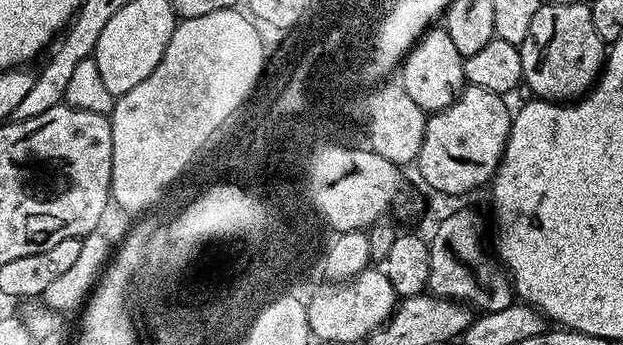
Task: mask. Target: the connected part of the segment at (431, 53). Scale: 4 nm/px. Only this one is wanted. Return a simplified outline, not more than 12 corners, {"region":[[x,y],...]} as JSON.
{"region":[[444,26],[426,31],[399,68],[426,113],[454,103],[465,61]]}

